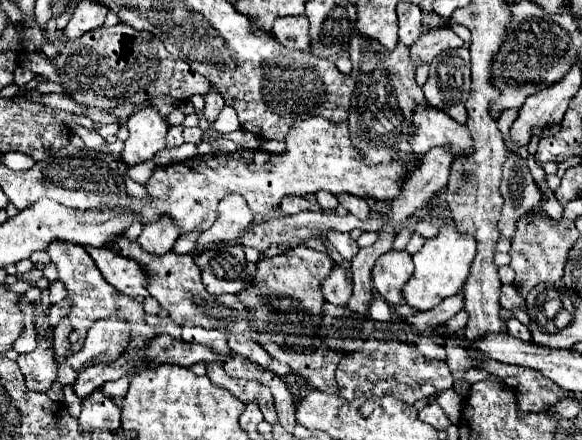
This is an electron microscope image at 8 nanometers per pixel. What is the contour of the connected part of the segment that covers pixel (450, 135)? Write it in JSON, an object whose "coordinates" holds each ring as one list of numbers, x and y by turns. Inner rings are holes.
{"coordinates":[[429,104,417,106,413,116,413,134,409,142,413,152,421,156,435,146,449,148,453,158,459,158,461,154,469,154,469,150,473,150,467,126,461,126,443,110,435,110]]}

